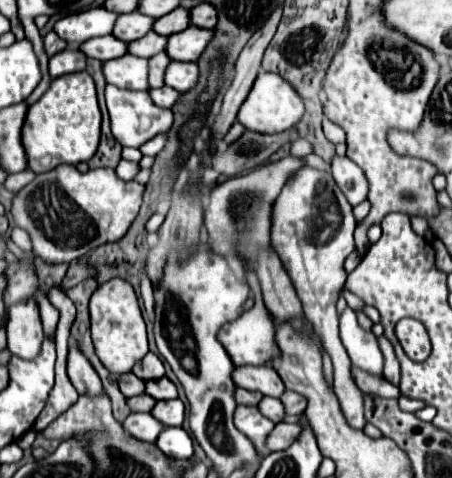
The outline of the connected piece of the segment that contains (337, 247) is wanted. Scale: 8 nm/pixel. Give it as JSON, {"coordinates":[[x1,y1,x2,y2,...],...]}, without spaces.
{"coordinates":[[302,166,300,170,294,172,294,178,290,178,278,196,274,204,274,214,272,214,272,246,278,250,278,256,282,258,282,264,286,266,286,272,290,274,290,280,294,282,294,290,302,302,304,316,314,324,318,334,322,336,324,350,330,354,332,364,334,364,334,392,340,400,342,412,352,428,364,428,364,394,356,388,352,374,350,374,350,358,346,354,346,348,340,342,338,336,338,314,336,314,336,300,340,298,340,292,346,282,346,270,344,270,344,261,354,250,355,242,352,238,356,228,356,218,352,214,352,206,334,182,330,172,316,170,312,166]]}

